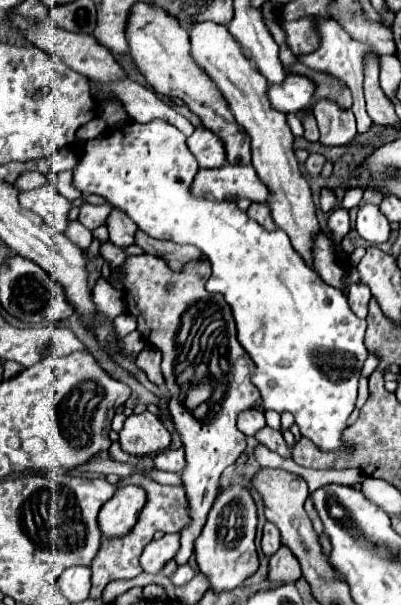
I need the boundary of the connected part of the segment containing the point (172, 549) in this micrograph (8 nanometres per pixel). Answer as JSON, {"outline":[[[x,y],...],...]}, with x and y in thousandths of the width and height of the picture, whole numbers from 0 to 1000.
{"outline":[[[446,881],[436,884],[411,884],[397,894],[377,894],[352,917],[352,937],[362,947],[397,947],[406,934],[436,921],[446,911]]]}

